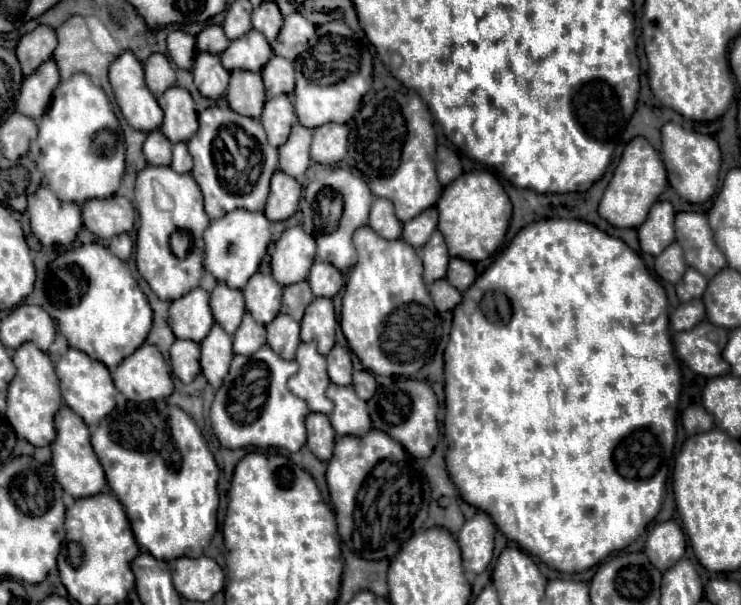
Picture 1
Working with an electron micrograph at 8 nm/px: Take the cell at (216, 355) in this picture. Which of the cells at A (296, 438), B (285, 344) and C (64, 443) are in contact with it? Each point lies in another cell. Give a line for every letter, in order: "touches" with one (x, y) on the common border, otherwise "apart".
A: touches (226, 374)
B: apart
C: apart

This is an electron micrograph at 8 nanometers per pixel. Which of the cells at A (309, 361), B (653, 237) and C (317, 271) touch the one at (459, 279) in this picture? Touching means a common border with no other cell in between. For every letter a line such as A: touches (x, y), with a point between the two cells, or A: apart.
A: apart
B: apart
C: apart

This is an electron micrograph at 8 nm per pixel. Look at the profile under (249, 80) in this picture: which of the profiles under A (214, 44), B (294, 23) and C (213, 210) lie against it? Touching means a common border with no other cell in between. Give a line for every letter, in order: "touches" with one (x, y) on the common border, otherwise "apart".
A: apart
B: apart
C: touches (234, 110)

